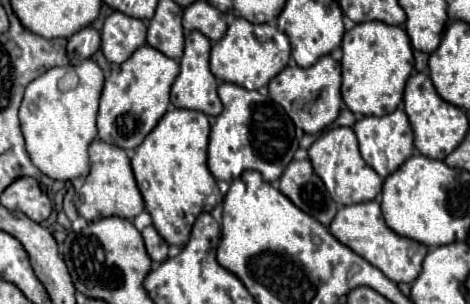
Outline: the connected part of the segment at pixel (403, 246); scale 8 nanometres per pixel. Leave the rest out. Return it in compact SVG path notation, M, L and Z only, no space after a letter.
M376 200L370 202L360 202L352 206L342 206L338 214L334 216L330 224L330 232L350 250L354 250L358 256L366 258L372 266L382 270L392 282L414 282L420 274L422 260L428 252L428 248L412 238L398 236L394 230L390 230L382 218L380 204Z

